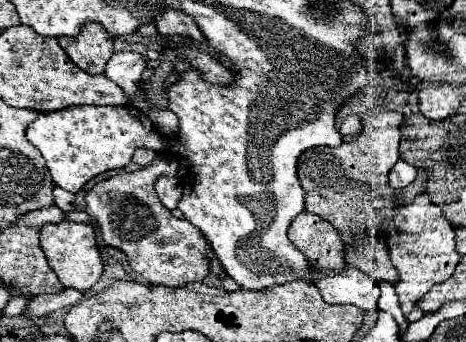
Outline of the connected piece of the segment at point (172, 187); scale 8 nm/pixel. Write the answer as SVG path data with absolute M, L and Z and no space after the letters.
M159 177L155 181L155 191L167 209L175 209L181 199L181 181L175 177Z

